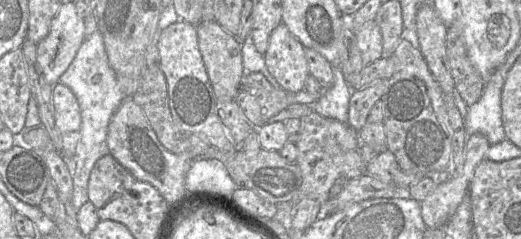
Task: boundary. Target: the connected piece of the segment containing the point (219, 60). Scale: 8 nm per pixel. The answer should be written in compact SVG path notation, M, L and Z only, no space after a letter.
M215 20L200 21L196 25L196 29L199 50L216 100L235 100L241 78L243 77L241 43Z

